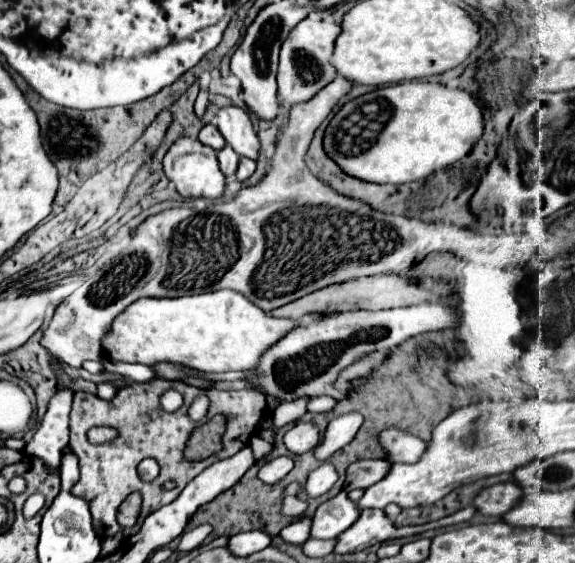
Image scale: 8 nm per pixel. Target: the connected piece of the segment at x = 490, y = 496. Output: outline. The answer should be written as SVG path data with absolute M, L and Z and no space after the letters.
M506 481L482 489L482 493L478 493L478 497L474 499L474 505L482 515L502 517L522 499L522 495L524 491L516 481Z

